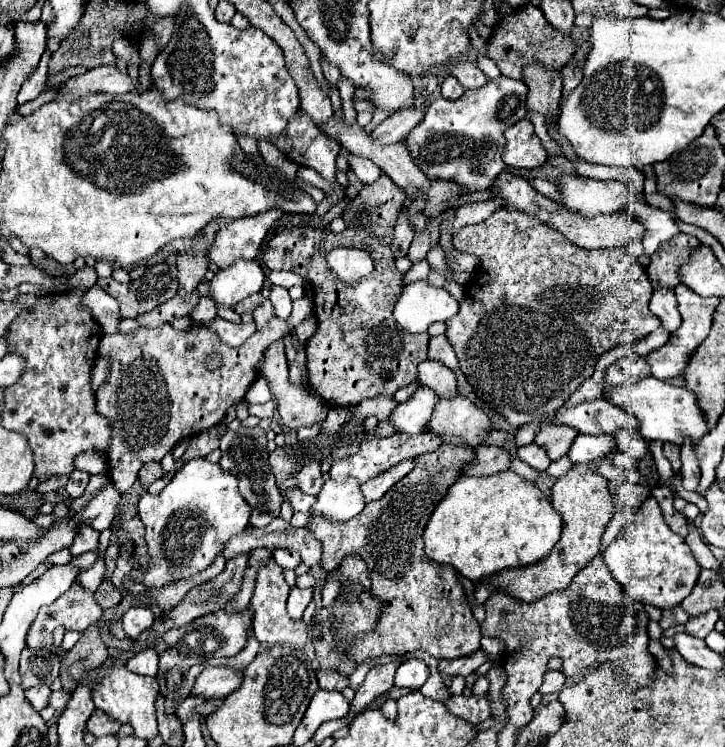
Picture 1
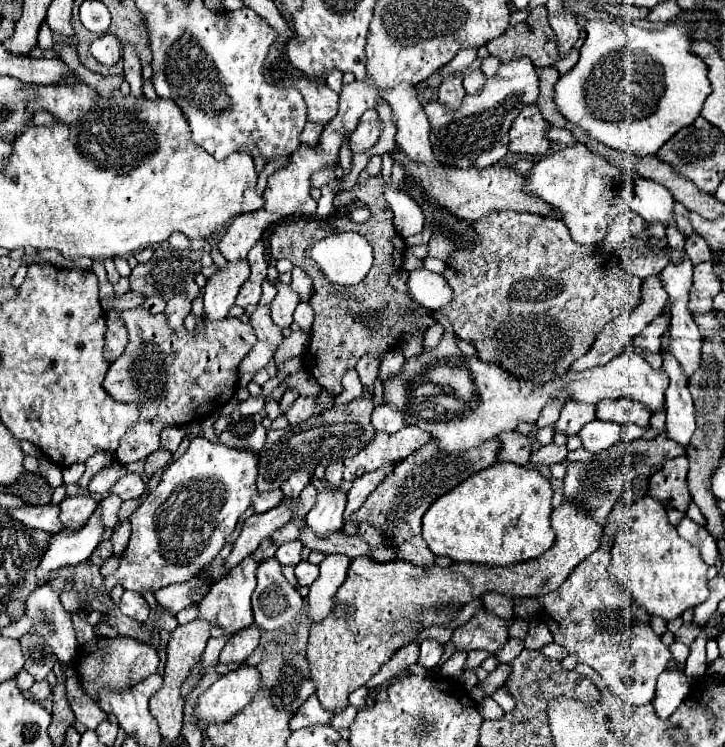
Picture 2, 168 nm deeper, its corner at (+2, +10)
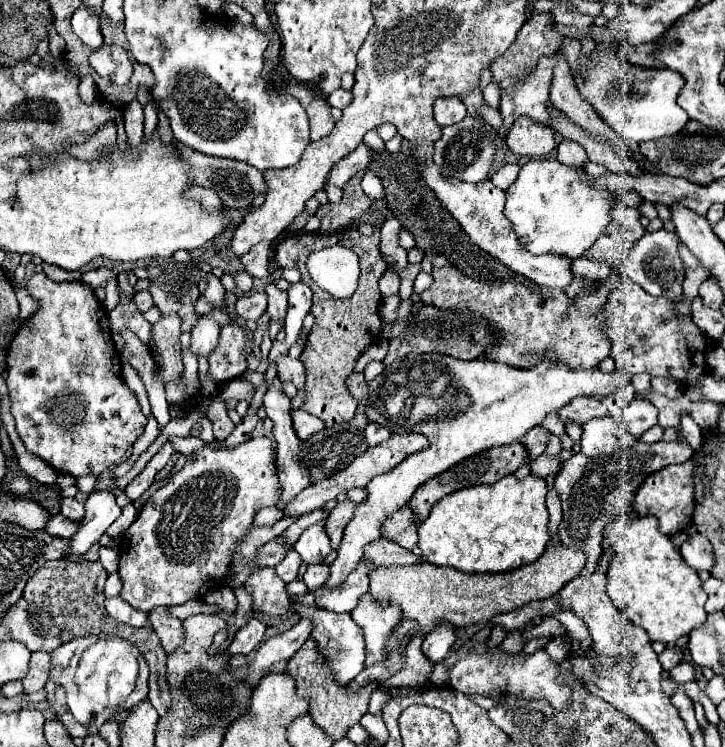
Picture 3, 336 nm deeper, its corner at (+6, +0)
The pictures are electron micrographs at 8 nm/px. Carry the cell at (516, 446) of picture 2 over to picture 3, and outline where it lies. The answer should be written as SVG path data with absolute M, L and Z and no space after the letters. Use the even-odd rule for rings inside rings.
M537 425L533 427L533 431L529 431L529 435L525 435L525 439L521 439L527 445L529 459L535 459L545 451L549 437L551 437L551 431L547 431L543 425Z

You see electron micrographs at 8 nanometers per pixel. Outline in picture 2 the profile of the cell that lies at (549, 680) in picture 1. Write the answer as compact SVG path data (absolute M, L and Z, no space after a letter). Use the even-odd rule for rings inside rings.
M549 643L547 647L543 647L541 653L545 655L547 661L555 661L555 663L557 663L557 661L561 663L561 661L567 657L567 651L561 649L561 647L557 647L557 643Z

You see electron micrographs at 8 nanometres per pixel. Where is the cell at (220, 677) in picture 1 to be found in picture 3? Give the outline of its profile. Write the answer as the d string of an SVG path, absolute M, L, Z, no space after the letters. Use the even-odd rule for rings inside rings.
M251 617L249 623L243 625L243 627L237 631L233 643L229 645L229 653L231 653L231 655L237 655L237 653L249 655L253 649L257 649L257 647L261 645L261 641L263 641L263 637L265 637L265 631L267 631L267 625Z

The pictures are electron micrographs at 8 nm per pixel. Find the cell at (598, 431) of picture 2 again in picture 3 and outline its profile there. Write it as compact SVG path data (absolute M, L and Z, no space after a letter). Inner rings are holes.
M613 417L591 419L583 425L581 453L587 457L613 455L617 451L627 451L635 445L635 437L627 431L625 423Z

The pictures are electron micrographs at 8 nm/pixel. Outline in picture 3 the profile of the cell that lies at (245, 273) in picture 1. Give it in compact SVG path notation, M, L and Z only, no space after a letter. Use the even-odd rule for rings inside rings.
M203 315L197 327L191 331L191 347L189 347L191 353L195 357L209 357L209 353L217 347L219 331L221 331L221 325L207 319L207 315Z

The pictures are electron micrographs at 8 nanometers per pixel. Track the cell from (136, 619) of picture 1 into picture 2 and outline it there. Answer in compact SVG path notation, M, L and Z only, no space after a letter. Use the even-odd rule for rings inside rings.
M125 591L121 597L121 613L135 619L135 621L145 621L145 617L149 615L149 605L147 601L135 593L135 591Z

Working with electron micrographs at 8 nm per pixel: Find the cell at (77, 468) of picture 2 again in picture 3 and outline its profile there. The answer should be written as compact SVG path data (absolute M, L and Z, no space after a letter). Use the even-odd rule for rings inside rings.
M83 475L83 477L79 477L77 479L77 487L79 487L79 491L83 491L83 493L91 493L95 487L97 487L97 483L99 483L99 477L97 475Z

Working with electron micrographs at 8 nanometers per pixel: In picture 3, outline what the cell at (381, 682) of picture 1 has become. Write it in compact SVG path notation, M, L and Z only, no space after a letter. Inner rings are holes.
M415 635L411 639L411 643L405 649L405 667L397 675L387 679L383 685L387 685L387 687L419 687L419 685L429 683L435 663L431 663L423 655L421 643L423 643L421 635Z

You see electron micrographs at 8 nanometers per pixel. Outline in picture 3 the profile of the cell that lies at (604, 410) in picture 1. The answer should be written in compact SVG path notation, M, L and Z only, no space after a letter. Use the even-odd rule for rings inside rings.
M635 397L633 403L629 403L625 407L623 421L625 421L627 429L639 439L645 431L649 431L651 427L657 425L657 407L641 397Z

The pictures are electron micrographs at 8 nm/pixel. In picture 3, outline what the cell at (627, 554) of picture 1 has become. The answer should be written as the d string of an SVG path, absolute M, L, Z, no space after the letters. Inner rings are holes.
M651 515L625 527L607 571L607 593L635 625L645 627L651 641L675 643L707 619L707 599L697 571L685 563L673 541L661 535L657 519Z

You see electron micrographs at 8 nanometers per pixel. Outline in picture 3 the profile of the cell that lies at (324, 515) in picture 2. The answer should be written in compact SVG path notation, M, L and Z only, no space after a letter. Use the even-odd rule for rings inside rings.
M325 523L313 525L309 529L303 531L303 535L297 539L297 543L293 545L293 549L301 555L301 561L311 565L311 563L323 563L323 559L329 555L331 545L329 545L329 537L325 535L323 529Z

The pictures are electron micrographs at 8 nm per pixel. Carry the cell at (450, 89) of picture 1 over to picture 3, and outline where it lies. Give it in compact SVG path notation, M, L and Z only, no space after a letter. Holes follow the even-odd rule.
M451 97L437 99L437 103L435 103L433 109L435 109L435 111L433 111L435 121L437 121L441 127L459 123L459 121L463 121L465 115L467 115L467 109L465 109L463 101L461 101L461 99L451 99Z

